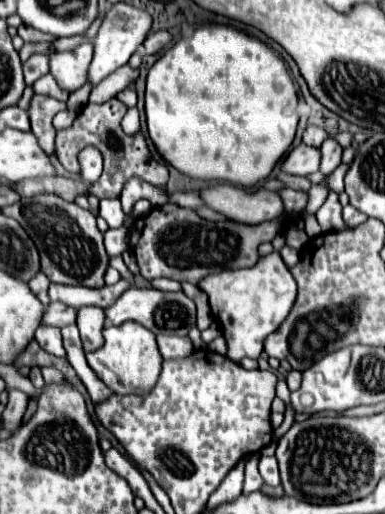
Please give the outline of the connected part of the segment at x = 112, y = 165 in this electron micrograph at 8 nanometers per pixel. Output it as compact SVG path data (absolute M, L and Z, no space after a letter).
M116 97L102 103L102 105L94 105L88 103L84 105L84 109L80 111L80 115L74 119L72 127L58 131L56 135L56 155L60 159L60 163L66 167L66 171L78 175L78 153L92 145L96 147L102 157L104 157L104 171L100 175L100 179L96 183L92 183L88 187L88 193L98 197L98 199L116 199L124 187L124 183L130 177L140 177L152 185L166 185L168 181L168 167L164 163L158 163L152 159L146 139L142 133L134 133L134 135L126 135L120 127L122 117L126 115L126 105L122 101L118 101Z

